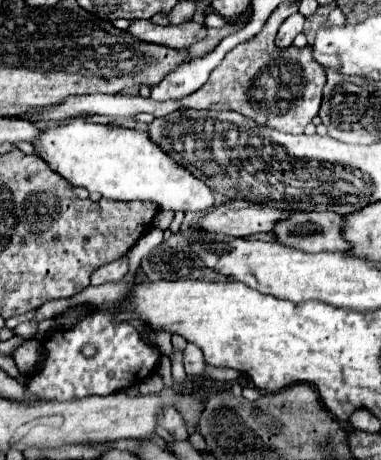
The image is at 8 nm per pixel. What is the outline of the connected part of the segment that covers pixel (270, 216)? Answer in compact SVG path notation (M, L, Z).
M230 200L210 210L206 216L202 216L196 228L212 234L228 234L244 238L254 232L270 232L274 222L280 218L284 218L284 212L276 208L246 200Z

